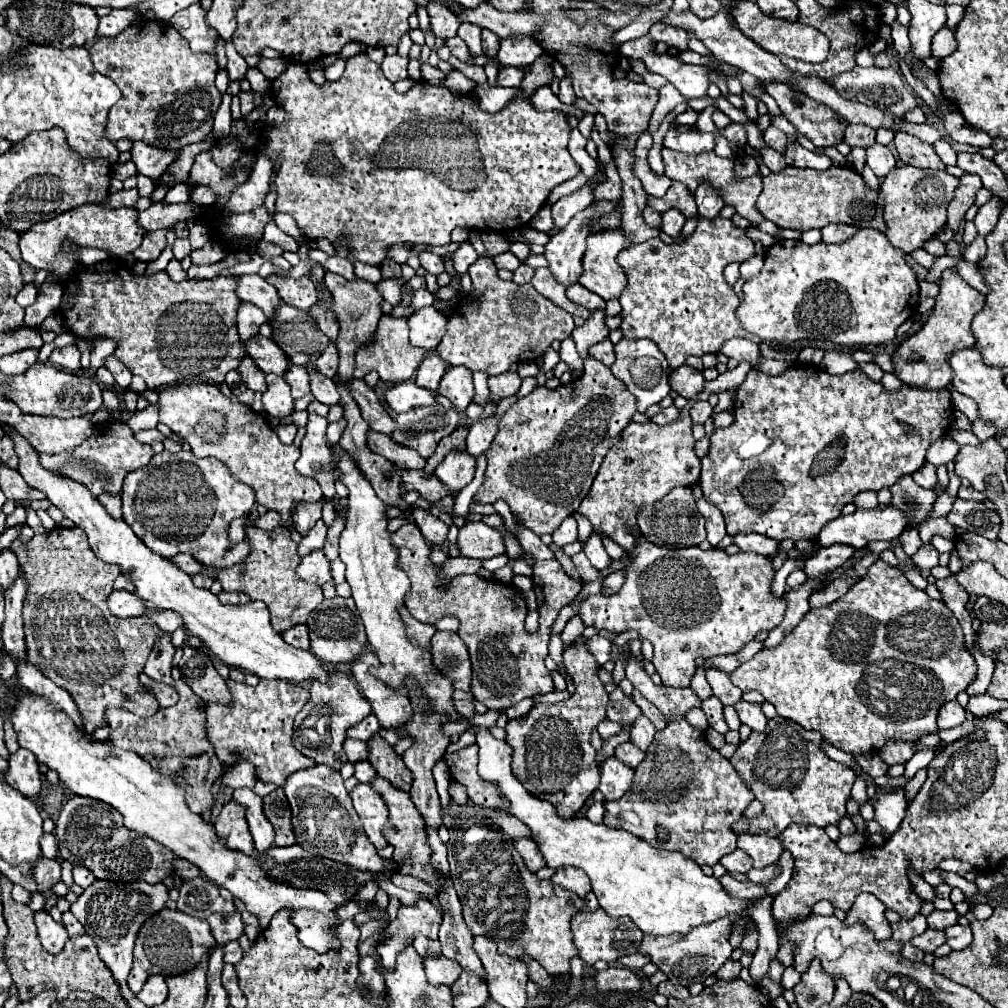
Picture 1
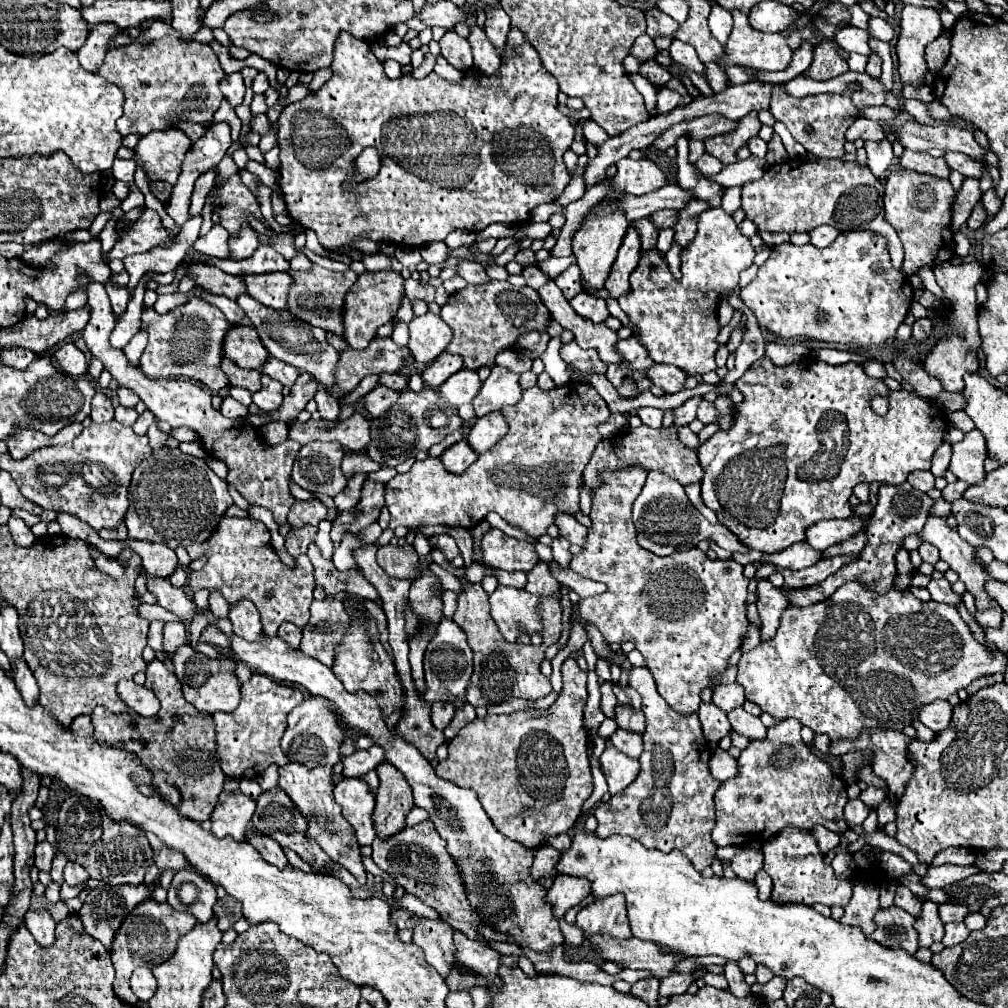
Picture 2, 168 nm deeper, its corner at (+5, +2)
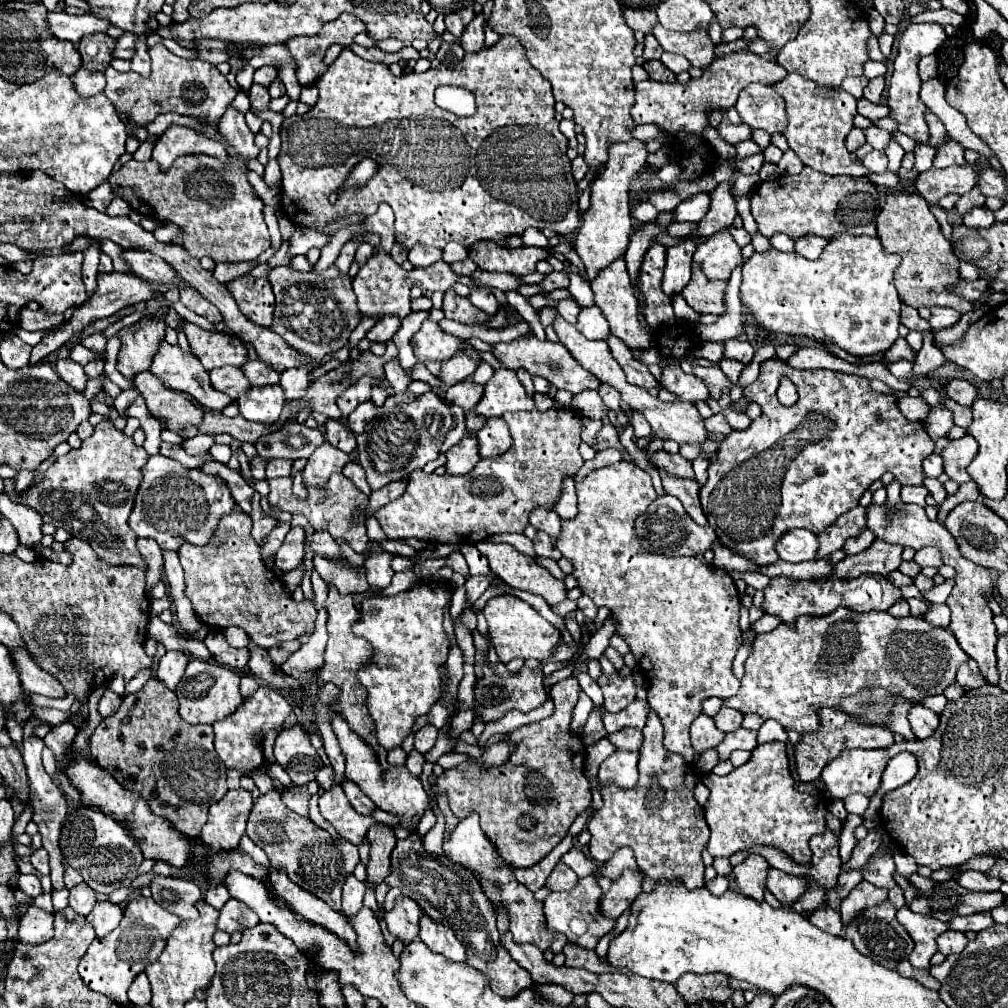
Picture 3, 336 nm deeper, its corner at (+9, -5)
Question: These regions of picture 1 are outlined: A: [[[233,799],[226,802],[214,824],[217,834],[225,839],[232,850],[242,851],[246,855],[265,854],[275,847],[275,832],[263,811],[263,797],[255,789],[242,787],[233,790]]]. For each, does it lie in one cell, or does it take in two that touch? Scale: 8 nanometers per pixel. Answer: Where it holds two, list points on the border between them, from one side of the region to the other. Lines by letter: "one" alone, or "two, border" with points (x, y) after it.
A: two, border (232, 799), (241, 803), (246, 809), (244, 814), (245, 820), (253, 847), (257, 852)

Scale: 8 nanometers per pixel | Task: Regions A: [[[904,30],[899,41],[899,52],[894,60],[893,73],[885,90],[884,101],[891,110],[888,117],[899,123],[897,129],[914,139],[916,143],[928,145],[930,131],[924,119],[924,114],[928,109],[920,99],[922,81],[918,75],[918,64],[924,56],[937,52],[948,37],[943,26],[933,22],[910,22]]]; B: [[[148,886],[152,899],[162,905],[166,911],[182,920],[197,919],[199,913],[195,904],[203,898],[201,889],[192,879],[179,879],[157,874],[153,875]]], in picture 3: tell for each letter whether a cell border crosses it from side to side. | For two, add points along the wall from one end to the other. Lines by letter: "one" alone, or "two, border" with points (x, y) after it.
A: one
B: one

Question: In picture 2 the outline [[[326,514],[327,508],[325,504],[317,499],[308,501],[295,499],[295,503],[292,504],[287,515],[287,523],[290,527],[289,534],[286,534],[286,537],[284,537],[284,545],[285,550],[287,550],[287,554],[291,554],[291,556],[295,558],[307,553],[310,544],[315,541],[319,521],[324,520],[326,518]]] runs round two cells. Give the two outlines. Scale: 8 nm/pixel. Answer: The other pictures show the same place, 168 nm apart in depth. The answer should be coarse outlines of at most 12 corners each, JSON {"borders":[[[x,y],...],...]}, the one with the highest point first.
{"borders":[[[295,499],[287,515],[290,529],[318,526],[323,502]],[[318,526],[290,529],[284,537],[287,554],[306,554]]]}

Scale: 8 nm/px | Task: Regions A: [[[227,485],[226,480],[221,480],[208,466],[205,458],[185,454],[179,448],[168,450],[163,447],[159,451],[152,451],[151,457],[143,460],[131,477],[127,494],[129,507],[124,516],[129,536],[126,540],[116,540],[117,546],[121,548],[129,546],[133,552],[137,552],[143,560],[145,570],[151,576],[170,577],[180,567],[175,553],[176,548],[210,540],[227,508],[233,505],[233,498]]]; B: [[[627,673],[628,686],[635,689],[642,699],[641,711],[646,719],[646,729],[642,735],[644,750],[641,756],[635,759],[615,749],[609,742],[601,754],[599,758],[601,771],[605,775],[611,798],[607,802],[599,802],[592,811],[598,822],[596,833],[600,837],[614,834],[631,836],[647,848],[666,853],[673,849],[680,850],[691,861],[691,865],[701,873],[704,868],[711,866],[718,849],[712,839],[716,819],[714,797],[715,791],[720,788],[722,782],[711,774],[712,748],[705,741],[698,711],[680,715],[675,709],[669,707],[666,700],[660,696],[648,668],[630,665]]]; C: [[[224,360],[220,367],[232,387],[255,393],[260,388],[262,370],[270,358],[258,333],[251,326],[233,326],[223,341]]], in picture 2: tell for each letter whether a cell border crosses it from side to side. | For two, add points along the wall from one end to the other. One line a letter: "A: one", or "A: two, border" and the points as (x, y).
A: two, border (128, 538), (165, 543), (174, 551)
B: two, border (638, 758), (638, 773), (621, 791), (611, 796)
C: two, border (224, 358), (232, 359), (240, 367), (256, 369), (261, 372)

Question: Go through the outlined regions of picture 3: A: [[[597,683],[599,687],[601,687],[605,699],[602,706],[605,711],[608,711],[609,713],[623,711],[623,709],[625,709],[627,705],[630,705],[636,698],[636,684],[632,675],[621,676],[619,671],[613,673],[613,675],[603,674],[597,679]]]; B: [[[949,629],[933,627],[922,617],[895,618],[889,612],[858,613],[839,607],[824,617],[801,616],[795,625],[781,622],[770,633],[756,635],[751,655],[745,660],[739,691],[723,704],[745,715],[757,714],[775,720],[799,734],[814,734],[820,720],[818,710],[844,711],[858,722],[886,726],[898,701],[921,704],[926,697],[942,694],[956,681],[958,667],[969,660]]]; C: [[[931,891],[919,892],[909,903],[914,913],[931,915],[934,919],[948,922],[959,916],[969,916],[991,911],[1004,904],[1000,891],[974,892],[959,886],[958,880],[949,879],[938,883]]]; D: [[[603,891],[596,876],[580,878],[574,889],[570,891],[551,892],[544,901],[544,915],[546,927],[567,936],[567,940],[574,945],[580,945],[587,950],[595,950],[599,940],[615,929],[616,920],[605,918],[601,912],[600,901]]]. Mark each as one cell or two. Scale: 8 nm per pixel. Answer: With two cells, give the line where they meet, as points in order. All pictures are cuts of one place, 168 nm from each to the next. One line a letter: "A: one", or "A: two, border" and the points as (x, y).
A: one
B: one
C: one
D: one

